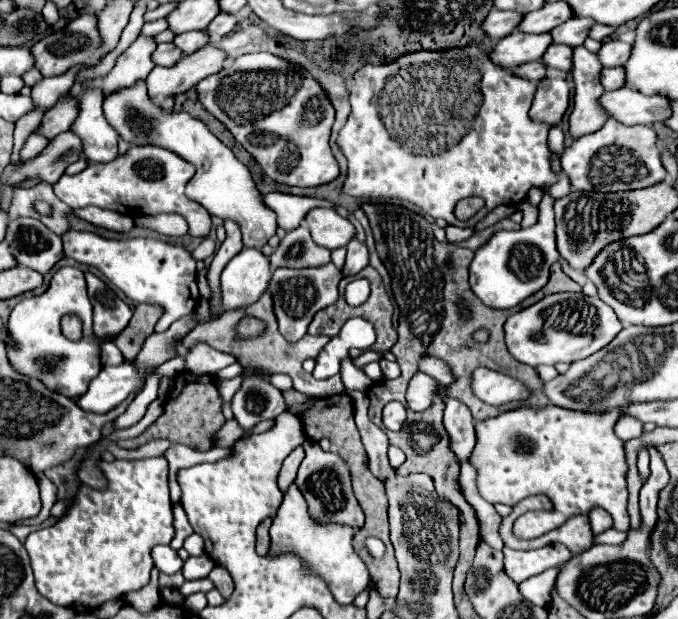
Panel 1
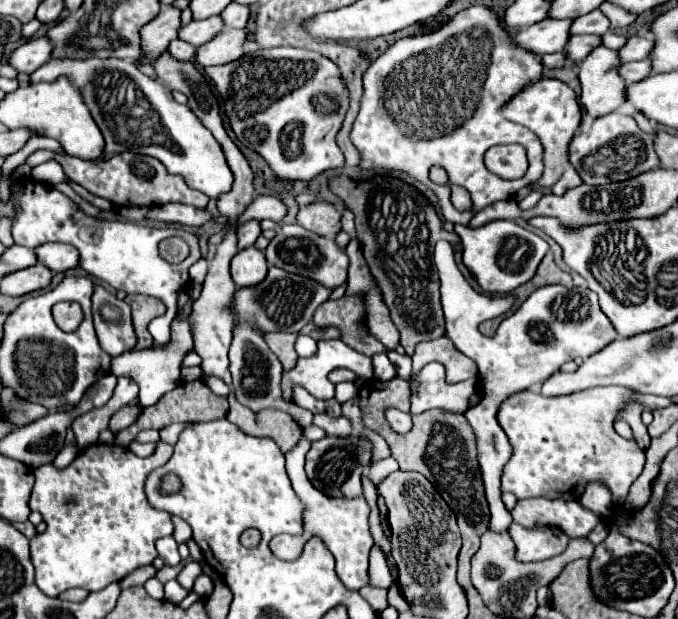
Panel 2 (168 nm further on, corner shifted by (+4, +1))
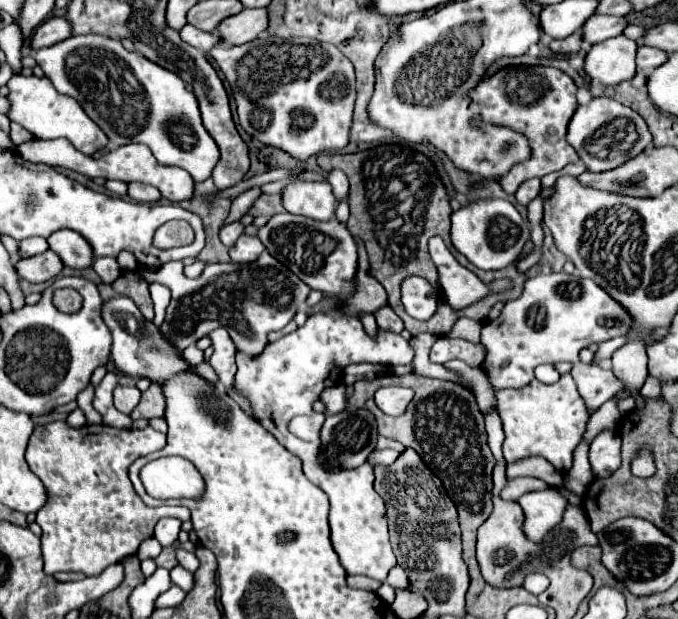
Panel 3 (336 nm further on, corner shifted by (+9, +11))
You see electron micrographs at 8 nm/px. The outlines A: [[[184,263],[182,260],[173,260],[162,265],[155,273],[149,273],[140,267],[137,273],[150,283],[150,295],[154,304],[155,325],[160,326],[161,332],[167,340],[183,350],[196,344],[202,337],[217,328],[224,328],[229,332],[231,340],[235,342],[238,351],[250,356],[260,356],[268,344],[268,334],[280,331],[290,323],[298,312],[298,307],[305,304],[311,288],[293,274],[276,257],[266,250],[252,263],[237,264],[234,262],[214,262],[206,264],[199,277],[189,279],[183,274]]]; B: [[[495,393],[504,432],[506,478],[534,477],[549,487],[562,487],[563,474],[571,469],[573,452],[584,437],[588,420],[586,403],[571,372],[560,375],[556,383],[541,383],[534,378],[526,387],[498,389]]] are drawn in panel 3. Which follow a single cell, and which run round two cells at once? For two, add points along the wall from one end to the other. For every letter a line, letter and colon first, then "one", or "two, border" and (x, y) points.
A: two, border (150, 283), (153, 281), (159, 282), (165, 285), (170, 293), (164, 319), (159, 325)
B: two, border (506, 464), (523, 456), (540, 455), (562, 474)

